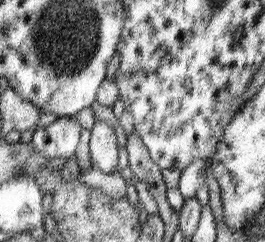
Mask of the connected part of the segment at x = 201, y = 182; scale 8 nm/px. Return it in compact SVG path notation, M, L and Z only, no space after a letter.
M197 159L191 163L185 170L181 171L179 178L179 186L177 190L185 198L195 197L201 201L201 206L207 205L209 202L208 184L207 184L207 168L209 160Z

